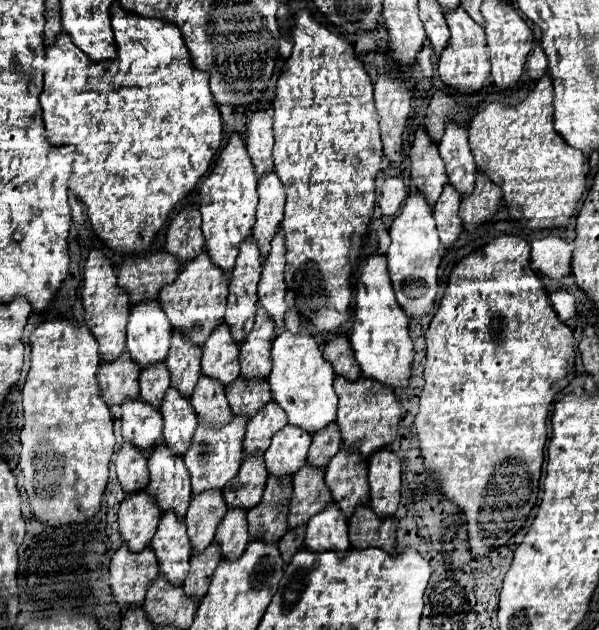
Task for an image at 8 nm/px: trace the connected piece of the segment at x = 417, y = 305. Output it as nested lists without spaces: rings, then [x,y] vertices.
[[[412,190],[408,194],[400,214],[392,222],[390,240],[392,244],[388,248],[388,272],[392,278],[396,300],[410,318],[420,320],[424,314],[432,310],[432,304],[436,300],[436,290],[438,290],[436,270],[442,260],[434,210],[420,190]]]

